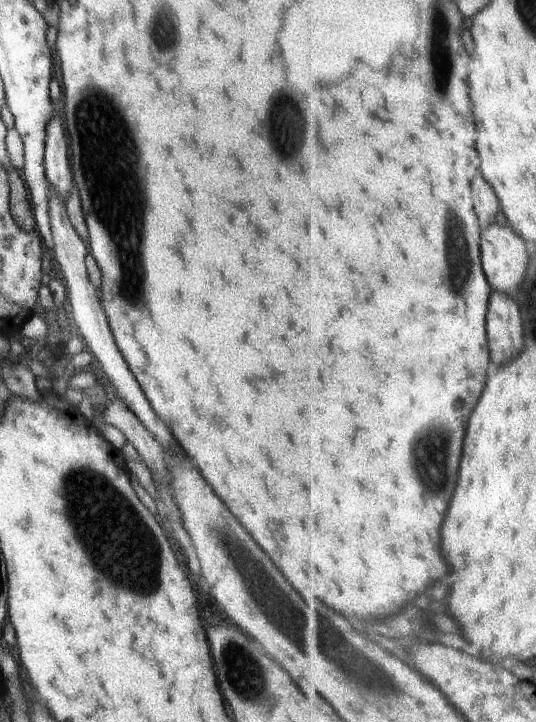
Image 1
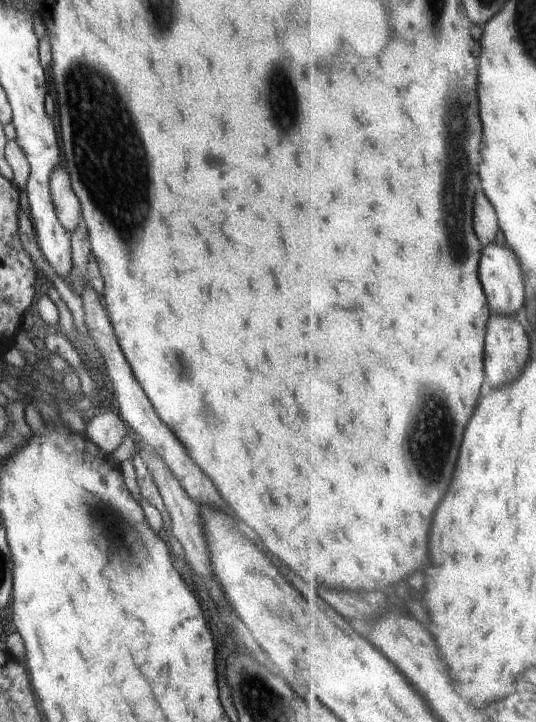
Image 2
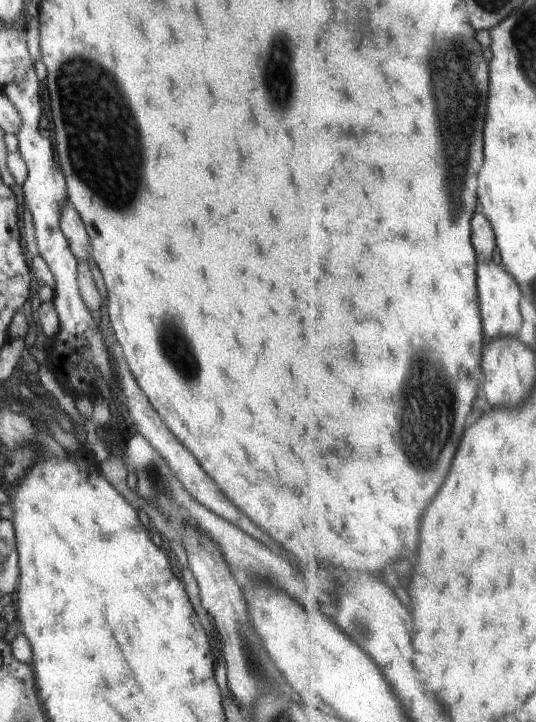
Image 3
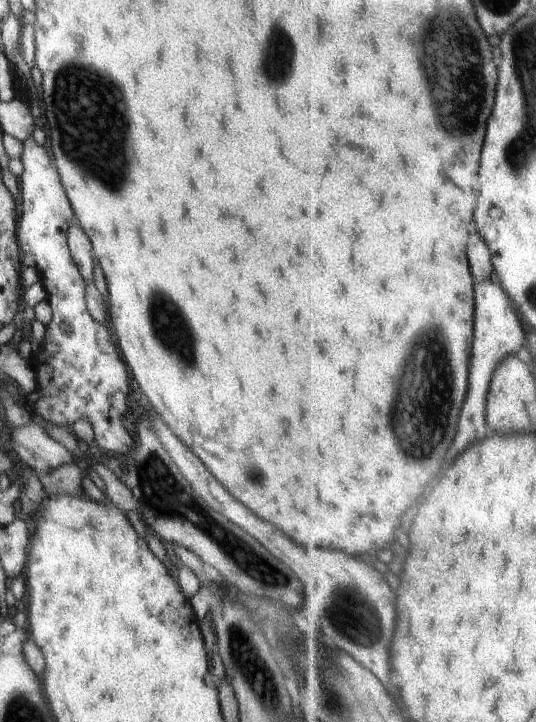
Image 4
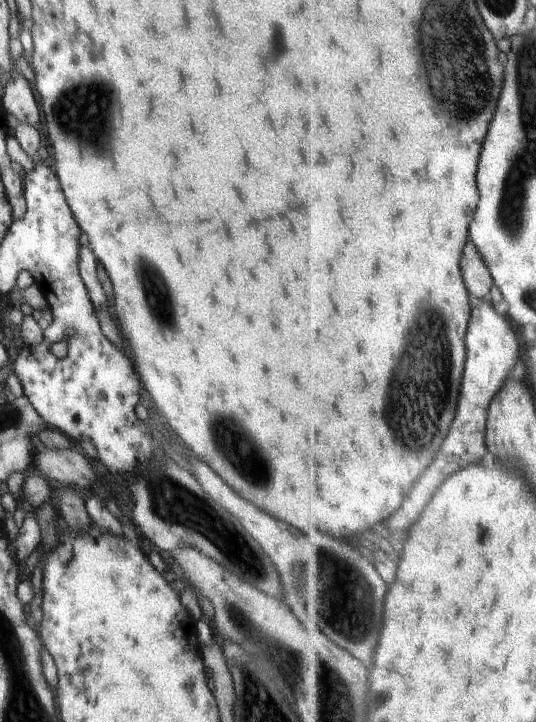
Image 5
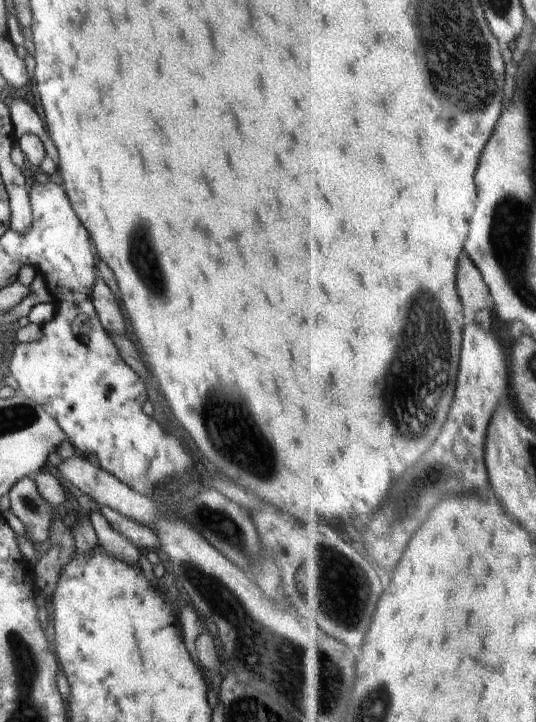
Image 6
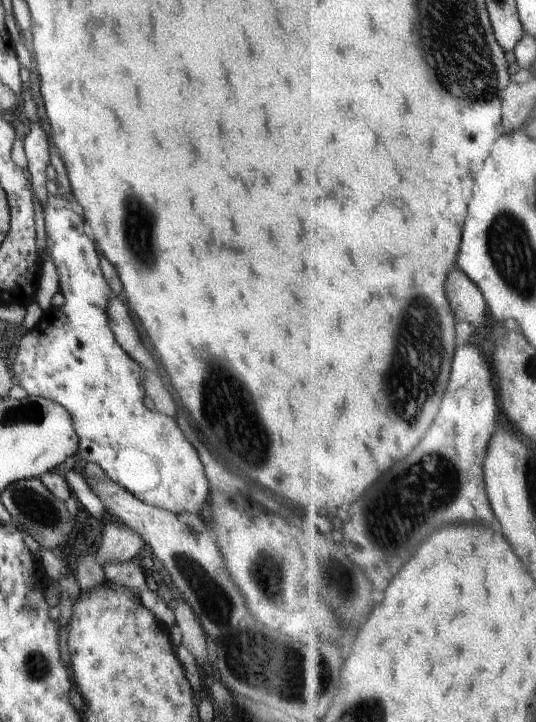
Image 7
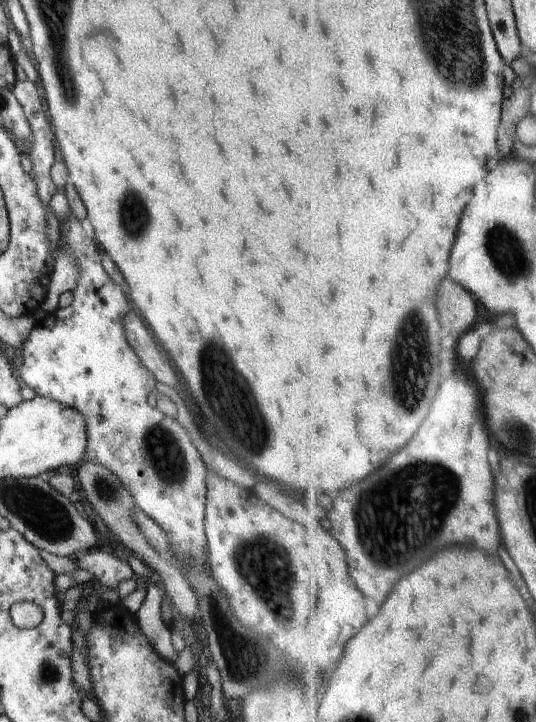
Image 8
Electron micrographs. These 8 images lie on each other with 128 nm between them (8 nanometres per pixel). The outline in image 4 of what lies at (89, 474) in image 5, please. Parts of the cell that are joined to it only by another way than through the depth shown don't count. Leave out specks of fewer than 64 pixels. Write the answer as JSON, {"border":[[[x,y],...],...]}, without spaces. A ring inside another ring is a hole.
{"border":[[[31,421],[26,426],[12,426],[7,444],[10,450],[18,454],[20,460],[24,460],[36,472],[50,474],[52,470],[58,470],[64,464],[79,462],[66,447],[50,438],[36,422]]]}

